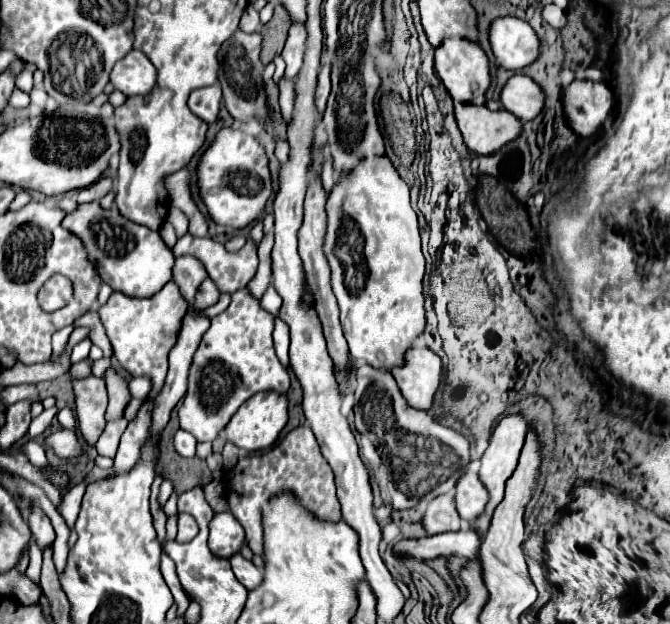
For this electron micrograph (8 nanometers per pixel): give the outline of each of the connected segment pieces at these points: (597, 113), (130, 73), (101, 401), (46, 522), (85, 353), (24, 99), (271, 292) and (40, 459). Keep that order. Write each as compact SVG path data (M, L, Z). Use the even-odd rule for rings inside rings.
M574 79L568 87L562 87L560 103L570 129L580 137L590 137L596 133L614 109L612 91L602 81Z
M130 51L122 57L110 71L110 83L124 95L146 95L156 85L156 69L146 55L140 51Z
M86 377L82 381L74 381L76 393L76 423L86 445L96 445L100 433L106 427L104 411L108 405L108 391L104 379Z
M34 505L32 515L28 517L28 523L30 523L30 529L34 533L34 541L38 543L38 547L42 551L48 549L54 543L54 529L52 529L50 519L42 513L42 509L38 505Z
M84 339L82 343L78 343L76 347L73 347L71 353L71 363L75 364L89 356L90 352L90 339Z
M15 87L9 99L9 105L15 108L22 108L28 106L30 103L30 96L22 90Z
M270 285L266 291L264 291L264 295L260 297L260 305L264 307L264 309L268 309L270 313L274 313L274 315L278 315L278 307L282 305L282 299L278 297L278 293L276 293L276 289Z
M27 441L22 446L22 453L24 453L24 455L26 455L29 461L36 467L48 467L45 450L36 441Z

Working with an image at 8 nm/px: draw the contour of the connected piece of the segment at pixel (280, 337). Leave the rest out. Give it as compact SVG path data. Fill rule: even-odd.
M276 317L275 326L273 331L273 342L275 352L278 353L278 359L282 361L284 367L290 365L290 359L288 359L288 325L284 321L280 321L280 318Z

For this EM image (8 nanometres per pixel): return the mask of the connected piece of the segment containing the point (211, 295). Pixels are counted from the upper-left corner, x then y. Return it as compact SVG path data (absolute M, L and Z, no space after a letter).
M206 279L198 287L198 293L196 293L196 299L194 299L194 305L192 307L198 309L198 311L202 311L202 309L214 305L218 301L218 297L220 297L220 291L216 289L216 285L210 279Z

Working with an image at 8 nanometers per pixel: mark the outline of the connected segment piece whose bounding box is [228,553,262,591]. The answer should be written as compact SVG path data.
M236 553L232 559L228 559L230 565L232 565L232 571L236 575L236 579L248 589L252 591L254 587L258 587L262 583L262 573L254 567L252 561L244 559L240 553Z

